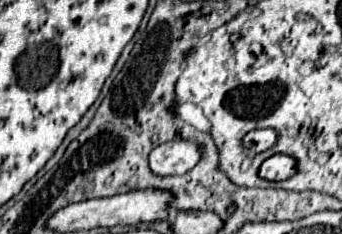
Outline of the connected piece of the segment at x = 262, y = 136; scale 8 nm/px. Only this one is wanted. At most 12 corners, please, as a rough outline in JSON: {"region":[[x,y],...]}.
{"region":[[250,130],[242,146],[252,152],[268,150],[276,140],[276,132]]}

